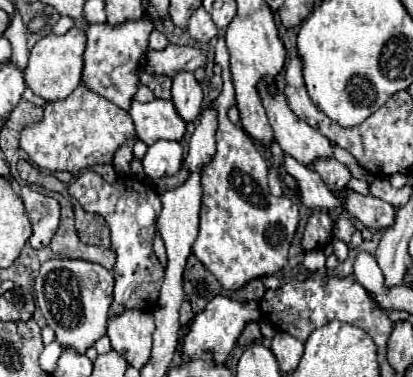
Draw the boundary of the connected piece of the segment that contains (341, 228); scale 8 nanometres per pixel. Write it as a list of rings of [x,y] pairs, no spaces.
[[[344,210],[344,214],[336,220],[336,230],[334,230],[334,238],[350,242],[350,236],[356,232],[354,224],[352,224],[352,214]]]

